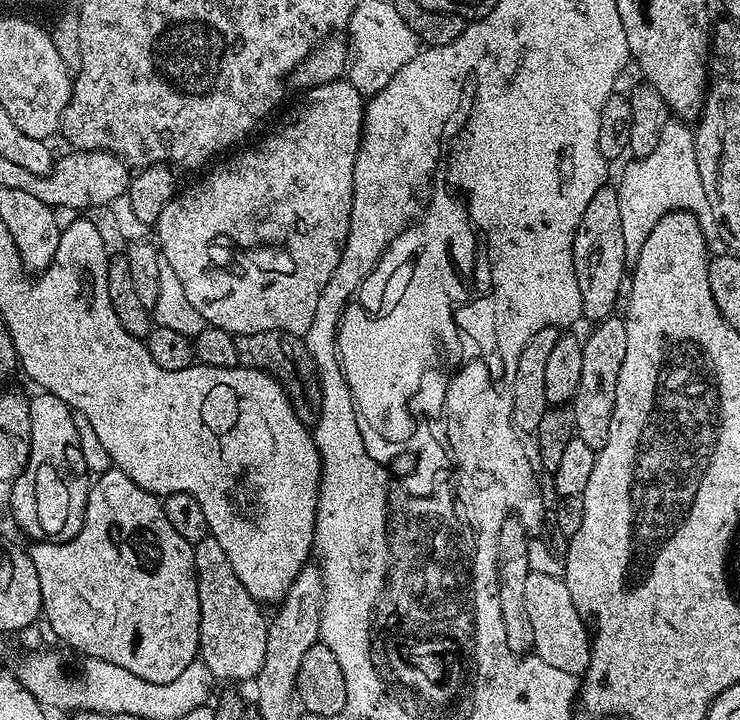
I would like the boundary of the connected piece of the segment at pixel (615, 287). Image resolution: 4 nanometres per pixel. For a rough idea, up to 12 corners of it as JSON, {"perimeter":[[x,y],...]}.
{"perimeter":[[618,191],[594,194],[572,247],[583,319],[617,311],[626,284]]}

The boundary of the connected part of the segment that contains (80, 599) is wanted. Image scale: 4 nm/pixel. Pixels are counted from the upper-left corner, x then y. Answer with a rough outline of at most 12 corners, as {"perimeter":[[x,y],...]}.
{"perimeter":[[115,466],[36,542],[81,657],[175,684],[200,651],[194,545]]}

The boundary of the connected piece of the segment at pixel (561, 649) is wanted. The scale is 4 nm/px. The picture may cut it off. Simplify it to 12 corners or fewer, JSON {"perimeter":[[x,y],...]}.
{"perimeter":[[529,571],[532,648],[554,670],[583,674],[590,629],[563,579]]}

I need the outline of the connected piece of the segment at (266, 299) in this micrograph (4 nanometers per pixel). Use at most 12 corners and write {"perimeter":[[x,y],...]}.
{"perimeter":[[309,88],[154,225],[205,325],[307,334],[366,100]]}

